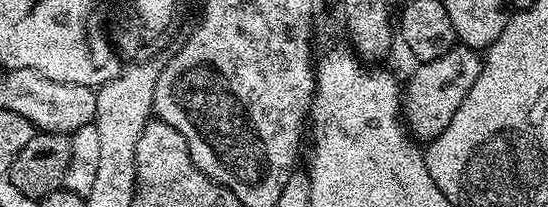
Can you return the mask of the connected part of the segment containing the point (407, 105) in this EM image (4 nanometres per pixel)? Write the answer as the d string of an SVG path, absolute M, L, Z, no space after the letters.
M455 43L449 51L440 55L440 59L424 61L417 66L418 70L411 75L410 82L405 82L402 94L402 119L411 138L422 143L429 143L434 140L436 135L440 135L440 131L444 131L444 127L448 127L448 123L452 123L452 115L456 115L456 107L460 107L460 103L464 103L464 95L468 95L468 91L472 91L472 83L476 83L482 70L482 63L483 58L480 56L479 50Z

